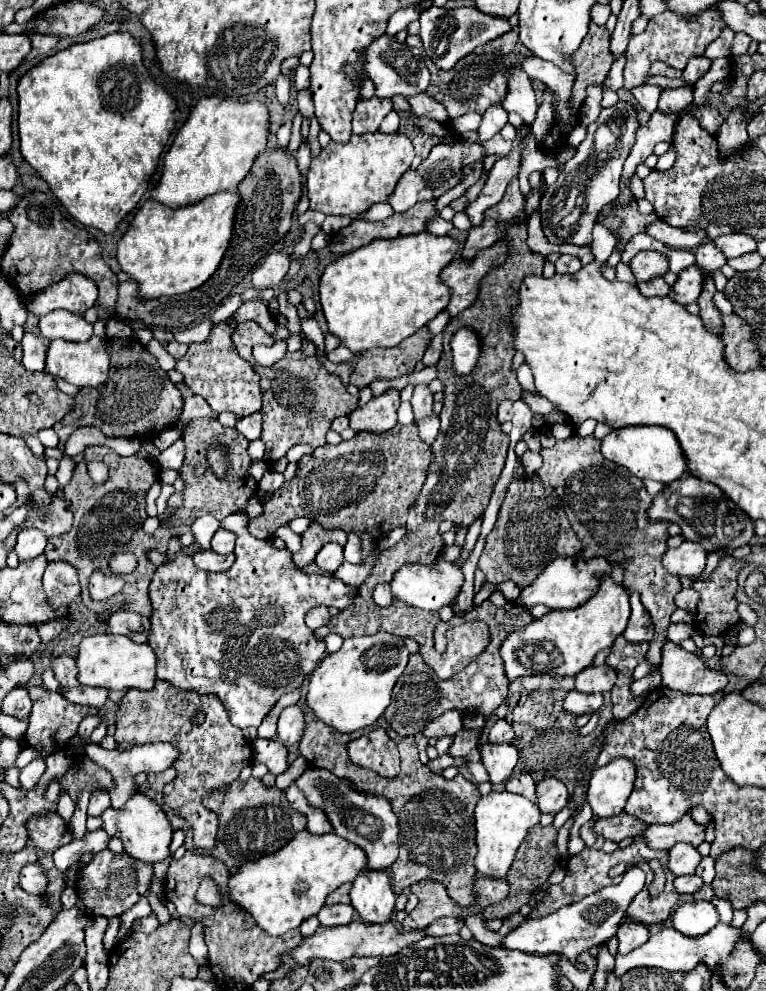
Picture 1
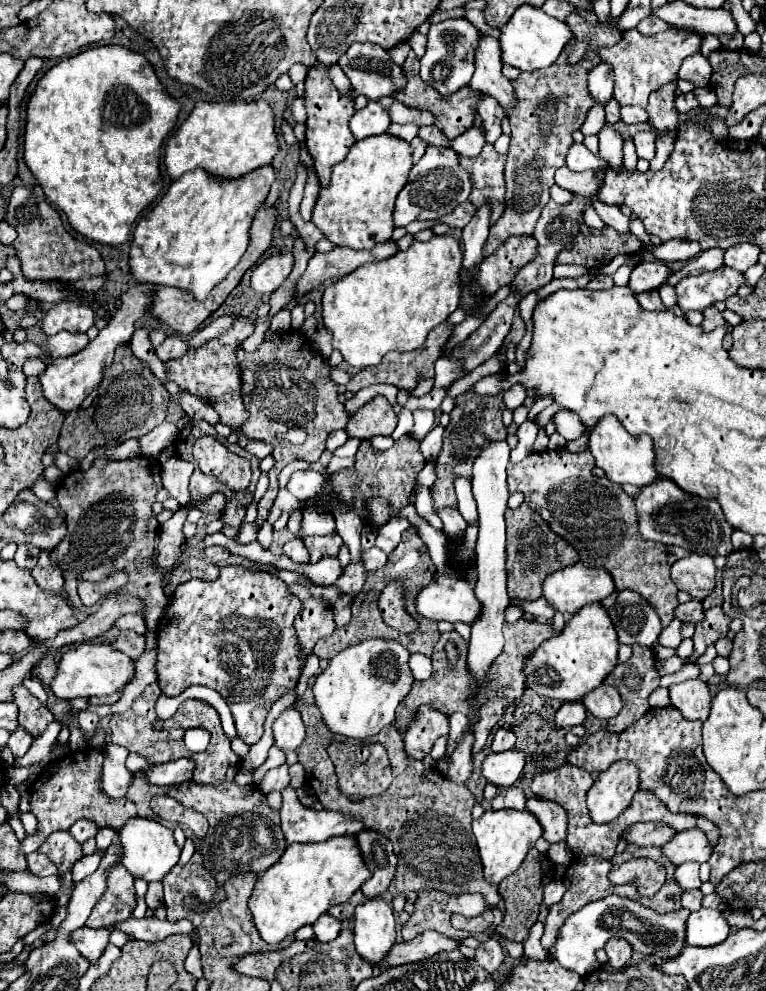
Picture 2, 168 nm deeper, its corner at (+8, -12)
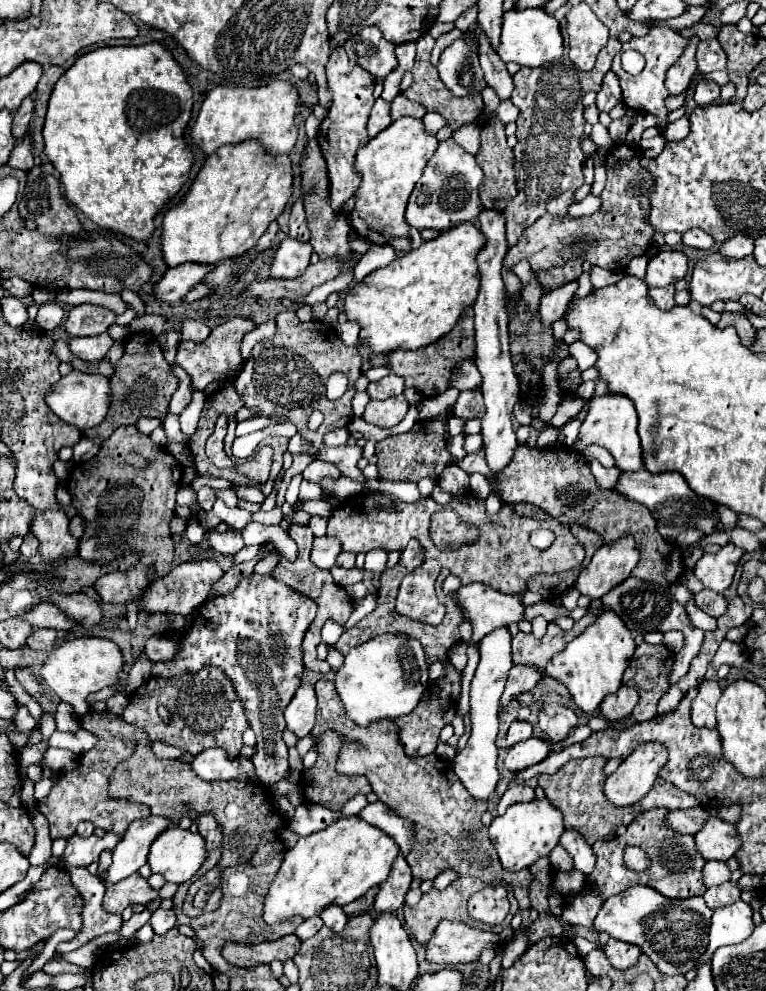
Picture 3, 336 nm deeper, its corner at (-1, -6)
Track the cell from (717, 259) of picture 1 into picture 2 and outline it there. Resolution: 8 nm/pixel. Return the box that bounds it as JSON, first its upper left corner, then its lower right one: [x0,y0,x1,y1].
[667,247,724,287]

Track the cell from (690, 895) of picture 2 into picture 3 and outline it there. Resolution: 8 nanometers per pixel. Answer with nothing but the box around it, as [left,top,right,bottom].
[703,881,741,909]

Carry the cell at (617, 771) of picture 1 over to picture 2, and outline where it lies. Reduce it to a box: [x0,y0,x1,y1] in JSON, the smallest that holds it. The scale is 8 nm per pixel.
[588,761,638,823]

